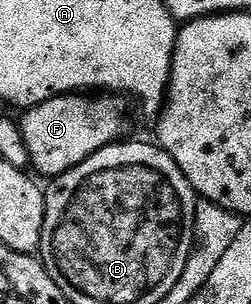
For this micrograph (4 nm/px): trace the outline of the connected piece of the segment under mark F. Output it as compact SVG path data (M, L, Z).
M83 92L62 94L39 106L32 106L21 118L25 144L31 153L31 166L47 174L48 179L72 170L101 148L120 141L123 134L123 110L115 96L88 96Z

